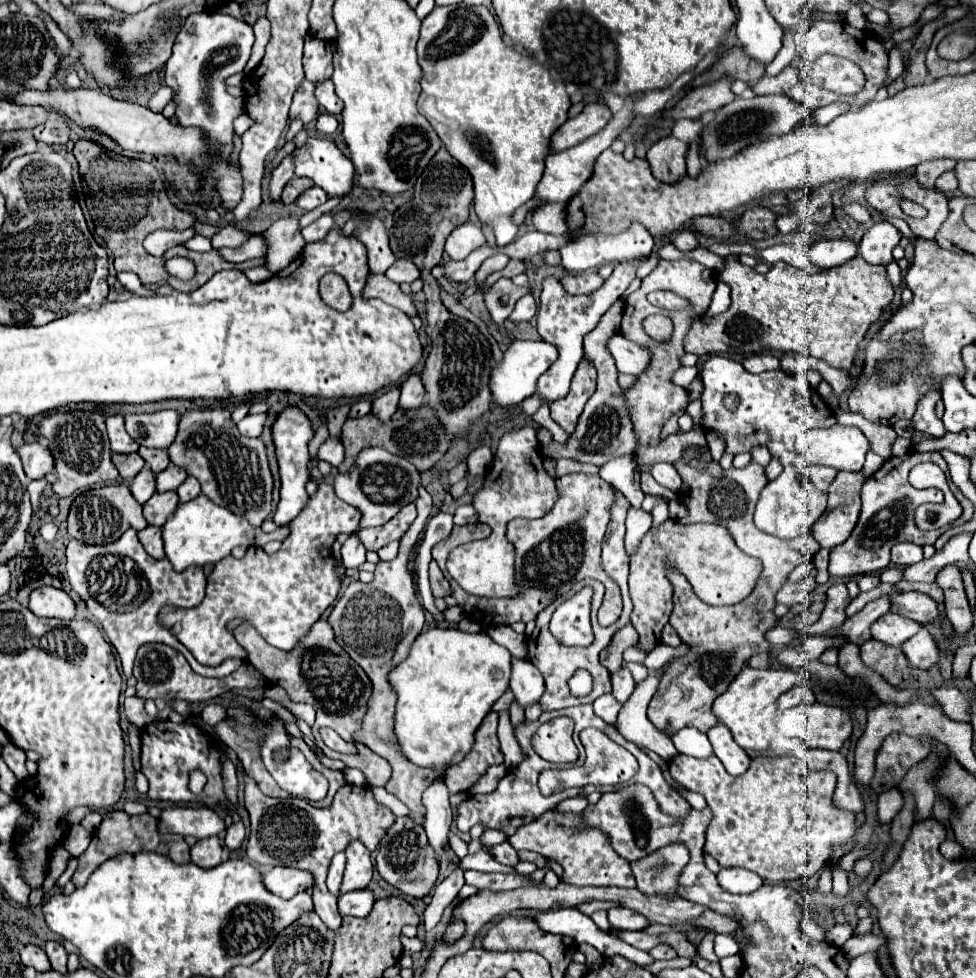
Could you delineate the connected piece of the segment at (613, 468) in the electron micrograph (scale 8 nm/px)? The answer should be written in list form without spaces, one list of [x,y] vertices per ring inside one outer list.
[[[632,453],[604,463],[600,467],[600,477],[614,485],[630,501],[632,507],[640,507],[644,493],[640,491],[640,467]]]

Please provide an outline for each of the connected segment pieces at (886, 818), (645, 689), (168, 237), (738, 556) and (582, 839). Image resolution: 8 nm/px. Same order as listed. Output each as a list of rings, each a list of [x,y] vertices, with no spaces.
[[[892,789],[892,791],[882,793],[878,799],[878,817],[884,825],[890,823],[892,817],[900,811],[900,797],[896,797],[896,795],[898,795],[896,789]]]
[[[664,665],[658,671],[650,671],[648,679],[636,687],[636,691],[632,693],[632,697],[628,699],[628,703],[622,707],[622,711],[618,715],[618,729],[624,735],[624,739],[644,745],[644,747],[652,749],[654,753],[658,753],[662,759],[670,761],[672,757],[678,755],[672,739],[668,735],[660,733],[646,717],[646,707],[648,707],[652,695],[656,693],[658,681],[660,681],[662,673],[666,671],[666,667],[668,665]]]
[[[184,229],[184,231],[152,231],[146,239],[144,239],[144,249],[154,255],[154,257],[162,257],[168,249],[188,241],[196,231]]]
[[[666,519],[662,525],[652,527],[644,539],[640,541],[636,553],[630,557],[630,577],[628,577],[628,587],[630,587],[630,599],[634,603],[634,611],[630,615],[630,621],[634,625],[634,629],[638,631],[638,643],[636,649],[650,653],[654,647],[658,647],[662,643],[662,629],[668,623],[668,617],[672,613],[672,585],[666,579],[668,569],[676,569],[680,573],[686,575],[686,579],[690,581],[694,593],[708,605],[734,605],[740,603],[742,599],[746,599],[760,575],[760,561],[748,557],[746,553],[742,553],[740,549],[736,549],[736,545],[732,545],[732,537],[730,533],[722,527],[722,525],[708,525],[708,523],[694,523],[692,532],[688,532],[689,528],[681,524],[676,519]]]
[[[547,811],[534,821],[516,831],[510,845],[520,851],[536,851],[546,859],[554,859],[562,865],[564,875],[560,881],[584,887],[584,885],[614,885],[614,887],[636,887],[630,871],[630,863],[624,861],[608,843],[608,835],[596,827],[588,827],[582,821],[582,813],[556,813]]]

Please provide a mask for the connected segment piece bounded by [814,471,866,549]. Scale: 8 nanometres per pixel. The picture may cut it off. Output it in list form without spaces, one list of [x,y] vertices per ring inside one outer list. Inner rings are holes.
[[[840,471],[838,477],[834,479],[834,483],[828,489],[828,509],[824,511],[824,515],[816,521],[814,525],[814,537],[818,539],[818,543],[822,547],[832,549],[834,545],[840,545],[846,541],[846,537],[852,533],[858,515],[860,515],[860,485],[862,481],[866,481],[864,477],[860,477],[860,473],[844,473]]]

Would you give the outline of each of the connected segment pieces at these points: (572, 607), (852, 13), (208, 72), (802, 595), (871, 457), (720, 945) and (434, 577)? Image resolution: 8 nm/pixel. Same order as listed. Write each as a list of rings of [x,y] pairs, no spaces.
[[[592,587],[580,589],[574,597],[558,605],[550,621],[550,633],[564,645],[588,645],[592,641],[590,627]]]
[[[852,5],[850,11],[846,13],[846,23],[854,29],[860,29],[860,31],[866,31],[866,19],[864,19],[864,13],[858,9],[858,5]]]
[[[196,13],[188,17],[180,29],[174,53],[166,63],[166,85],[174,91],[176,119],[182,127],[198,127],[210,143],[212,153],[230,157],[234,151],[234,125],[232,121],[244,115],[245,95],[232,97],[226,91],[226,77],[242,73],[252,51],[254,31],[248,23],[224,13]]]
[[[804,577],[802,581],[798,583],[784,583],[782,589],[776,593],[776,603],[782,603],[782,605],[804,604],[806,607],[809,606],[809,596],[816,587],[816,581],[814,577]]]
[[[872,449],[868,451],[868,455],[866,455],[866,463],[864,463],[864,469],[862,469],[862,473],[864,473],[864,477],[872,477],[878,469],[880,469],[880,465],[884,463],[884,459],[880,457],[880,455],[876,455]]]
[[[716,935],[714,949],[716,949],[718,957],[728,957],[728,955],[738,953],[738,943],[734,943],[734,939],[728,937],[728,935]]]
[[[436,561],[430,563],[430,589],[432,589],[434,597],[448,597],[448,595],[452,595],[450,583],[448,583],[448,579],[442,575],[442,571],[438,569]]]

